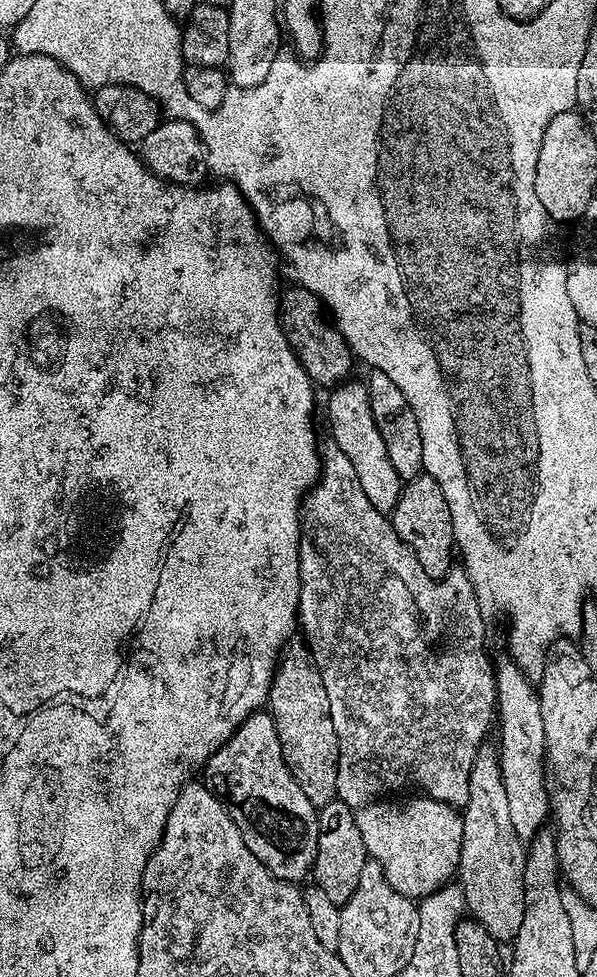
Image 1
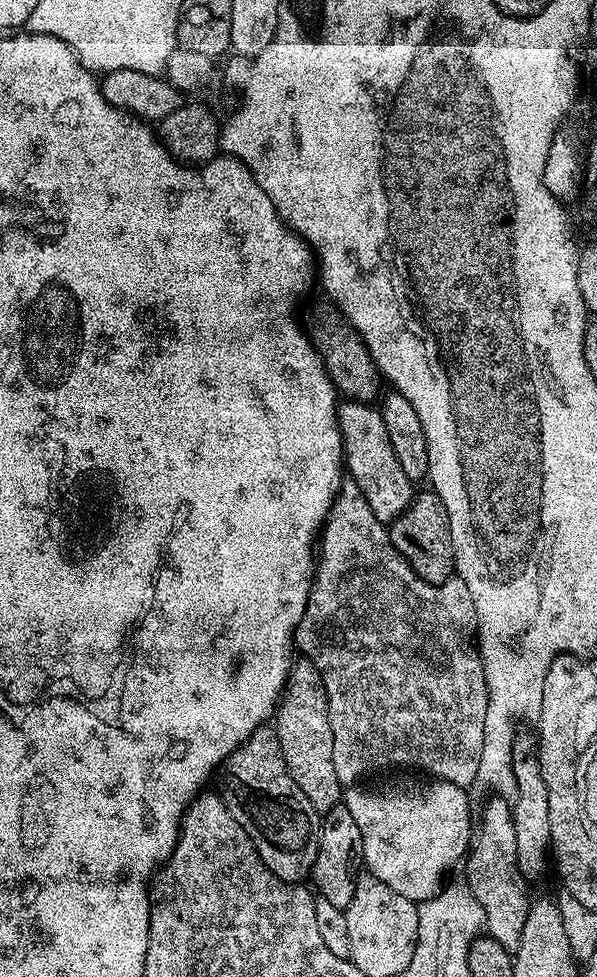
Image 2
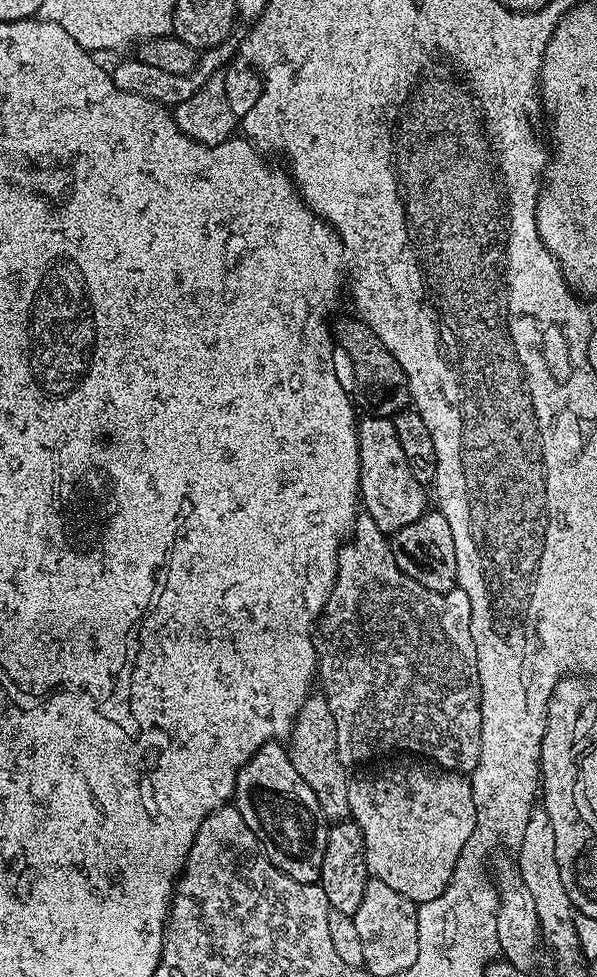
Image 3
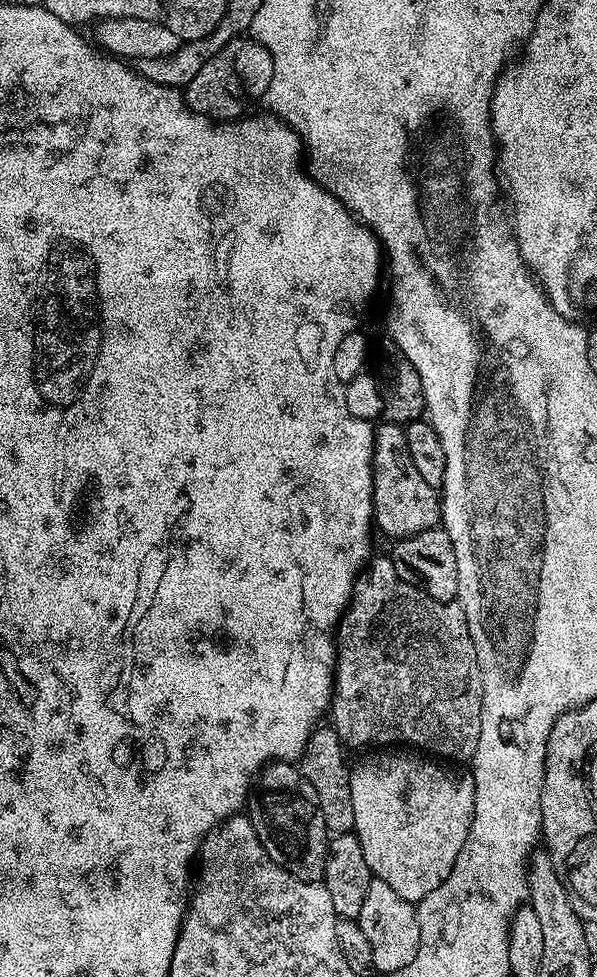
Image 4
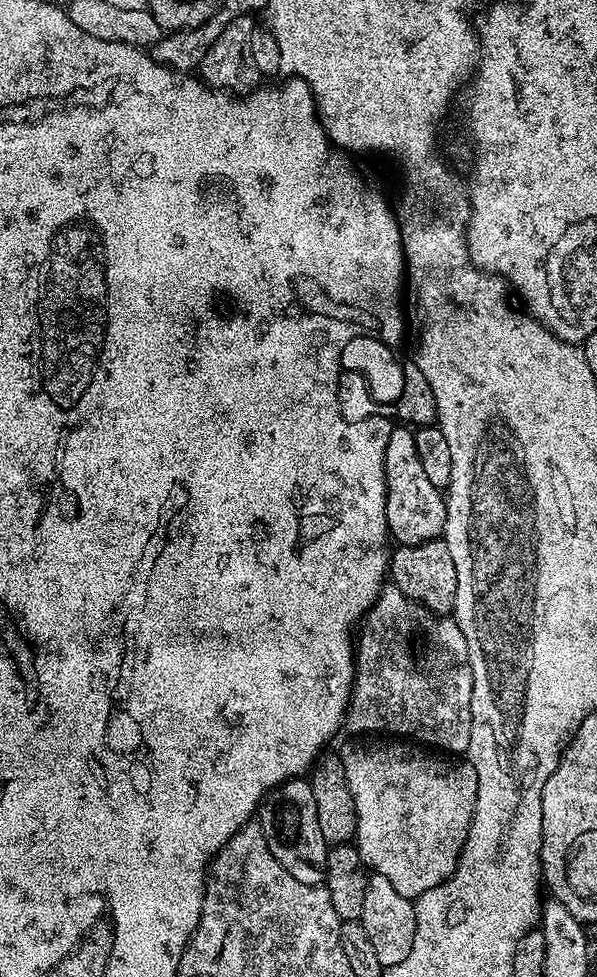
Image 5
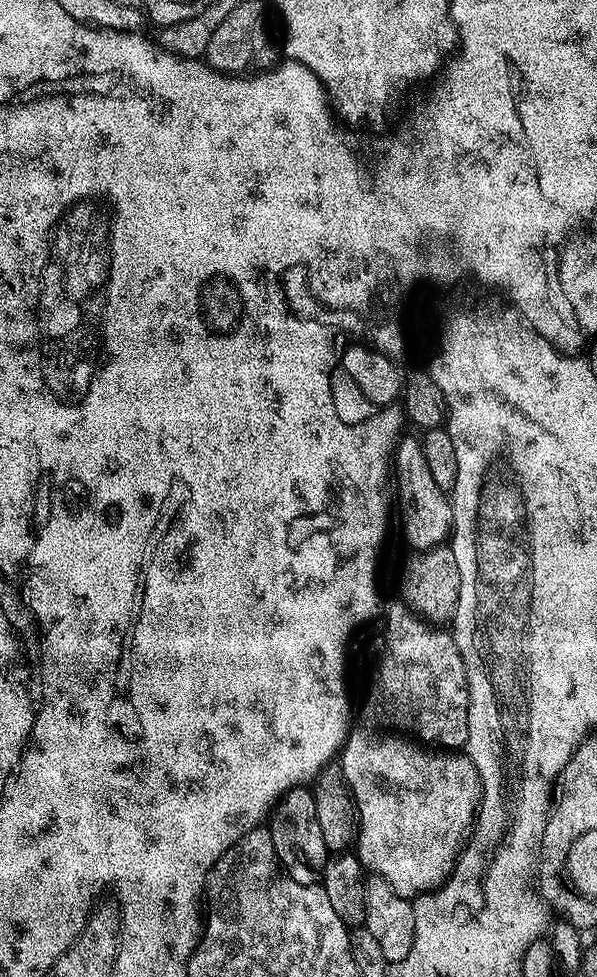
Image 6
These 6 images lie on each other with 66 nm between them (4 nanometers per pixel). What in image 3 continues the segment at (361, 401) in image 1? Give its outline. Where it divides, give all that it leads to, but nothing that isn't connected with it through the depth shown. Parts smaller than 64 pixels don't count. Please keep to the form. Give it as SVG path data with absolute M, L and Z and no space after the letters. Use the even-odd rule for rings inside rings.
M368 414L356 426L358 434L358 458L360 459L360 499L363 511L374 518L374 526L385 534L402 530L402 526L410 526L410 522L418 522L422 514L429 511L430 496L425 485L414 478L414 470L410 470L410 462L406 462L406 454L398 443L398 430L394 430L394 422L386 416Z

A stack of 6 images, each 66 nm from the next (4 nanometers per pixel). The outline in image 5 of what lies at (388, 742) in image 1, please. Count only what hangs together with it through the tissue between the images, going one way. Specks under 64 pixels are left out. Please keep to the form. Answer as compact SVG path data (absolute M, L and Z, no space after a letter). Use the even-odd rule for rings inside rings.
M384 586L367 620L368 624L359 625L360 641L354 644L354 683L348 698L346 728L407 738L444 754L467 753L472 725L472 671L466 640L455 619L414 603L395 586Z

